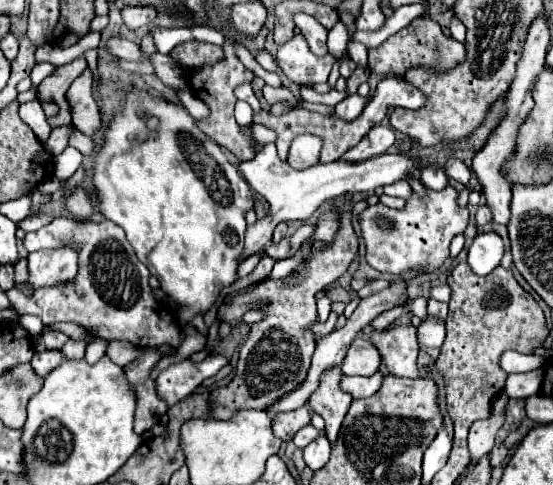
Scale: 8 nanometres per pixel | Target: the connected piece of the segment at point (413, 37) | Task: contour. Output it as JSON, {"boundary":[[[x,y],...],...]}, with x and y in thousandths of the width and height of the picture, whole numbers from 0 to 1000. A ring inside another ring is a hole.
{"boundary":[[[767,33],[767,37],[749,37],[734,58],[727,58],[712,74],[705,74],[684,99],[669,99],[665,103],[665,140],[669,140],[669,148],[680,148],[680,153],[723,153],[723,157],[731,157],[738,140],[774,136],[785,128],[788,128],[792,144],[810,144],[814,136],[825,136],[839,120],[843,120],[839,91],[825,87],[814,74],[803,74],[796,54]]]}

